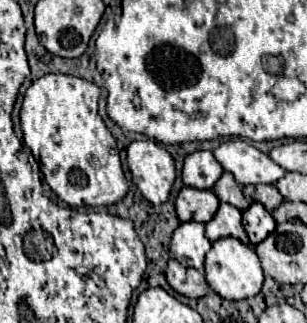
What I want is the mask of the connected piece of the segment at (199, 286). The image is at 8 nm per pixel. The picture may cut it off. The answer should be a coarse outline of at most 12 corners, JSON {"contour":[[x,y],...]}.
{"contour":[[176,259],[168,263],[166,279],[174,291],[200,299],[210,291],[200,273]]}

